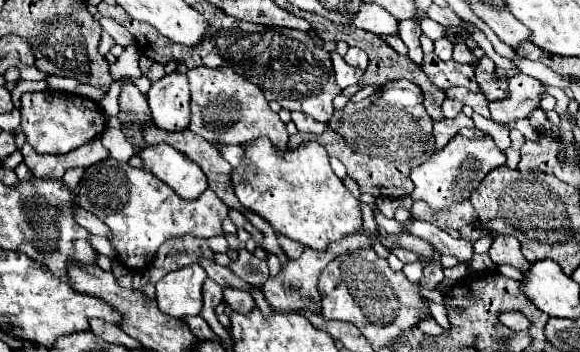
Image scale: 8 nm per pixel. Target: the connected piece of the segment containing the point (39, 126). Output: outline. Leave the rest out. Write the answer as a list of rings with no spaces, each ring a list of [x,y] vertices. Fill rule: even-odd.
[[[32,91],[22,95],[22,127],[26,141],[36,153],[64,155],[94,137],[102,135],[106,129],[106,119],[102,109],[90,101],[64,91]]]

